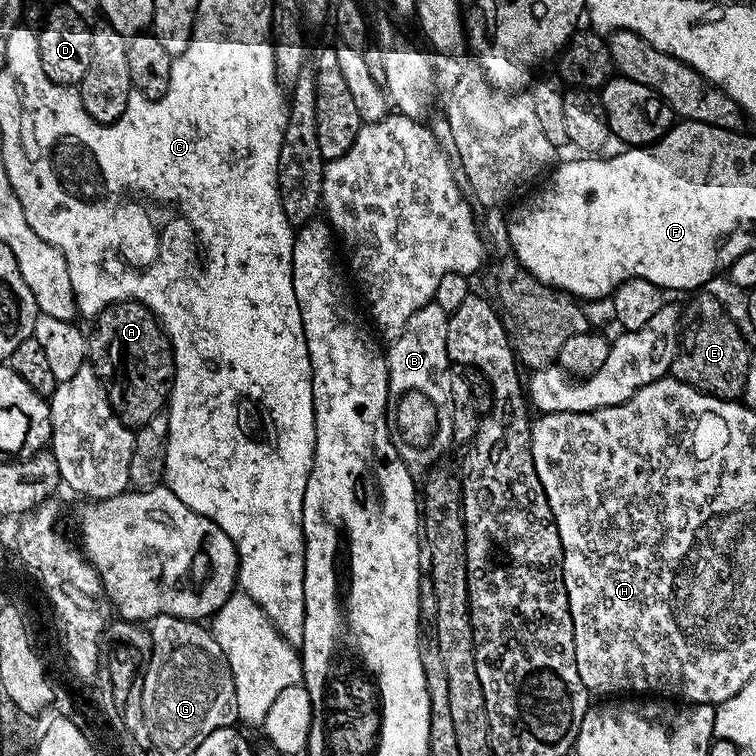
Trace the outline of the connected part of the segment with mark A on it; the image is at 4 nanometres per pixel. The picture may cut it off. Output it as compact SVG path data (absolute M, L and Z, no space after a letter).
M137 300L109 304L96 315L93 324L86 340L87 359L104 384L116 416L131 429L138 429L165 411L174 375L172 343L155 314Z

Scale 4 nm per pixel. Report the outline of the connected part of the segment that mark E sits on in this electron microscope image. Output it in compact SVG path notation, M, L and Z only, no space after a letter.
M704 290L692 298L682 308L680 347L672 363L670 375L694 386L699 392L723 400L739 401L744 395L748 371L754 363L752 348L748 345L747 338L740 333L739 326L720 305L718 297L711 296L708 290Z

